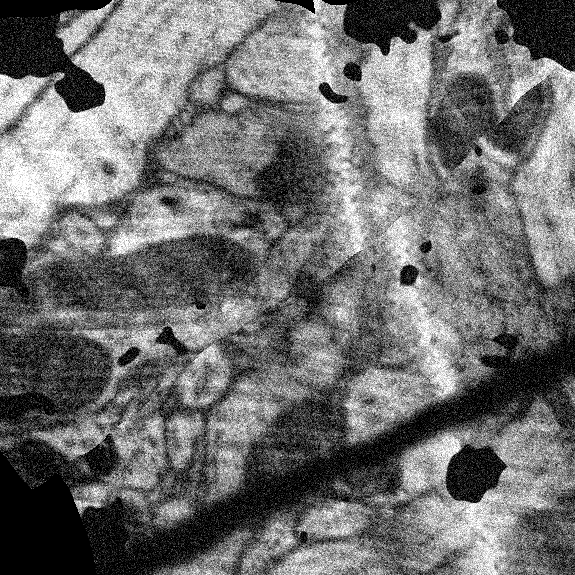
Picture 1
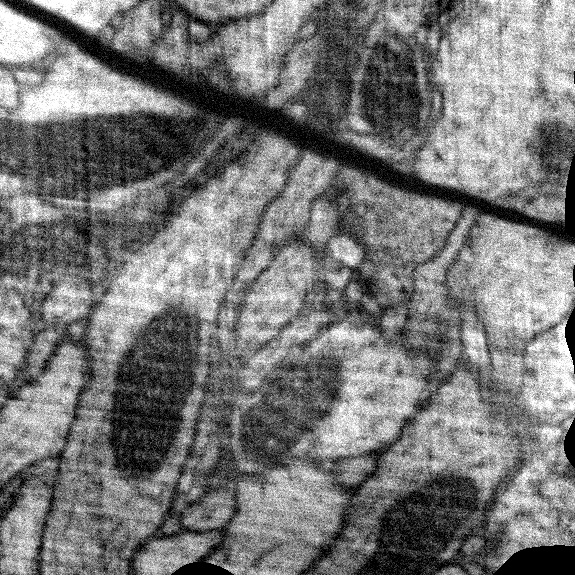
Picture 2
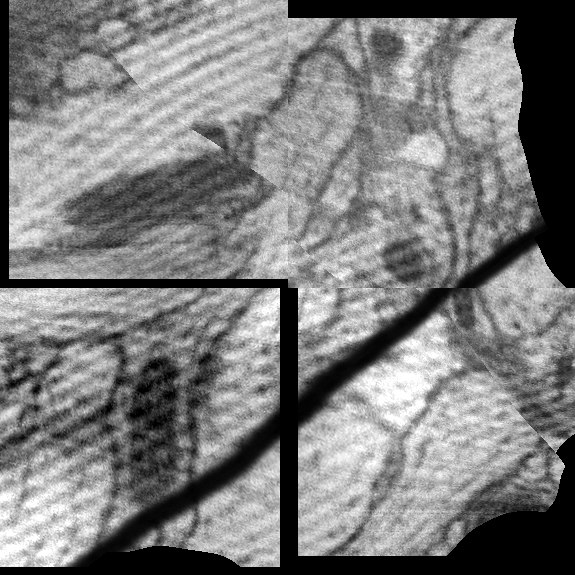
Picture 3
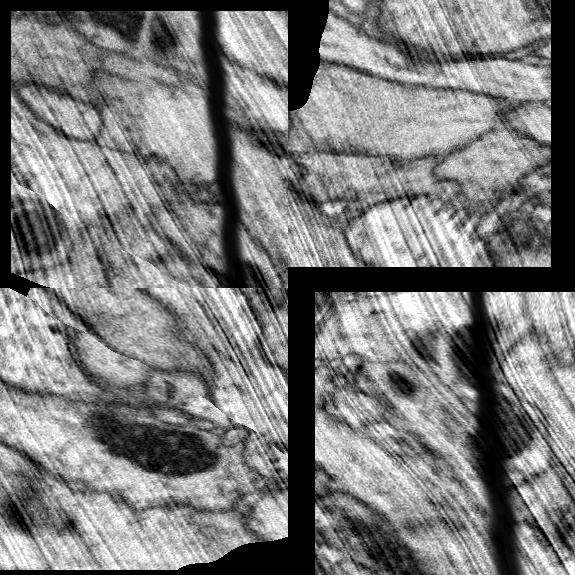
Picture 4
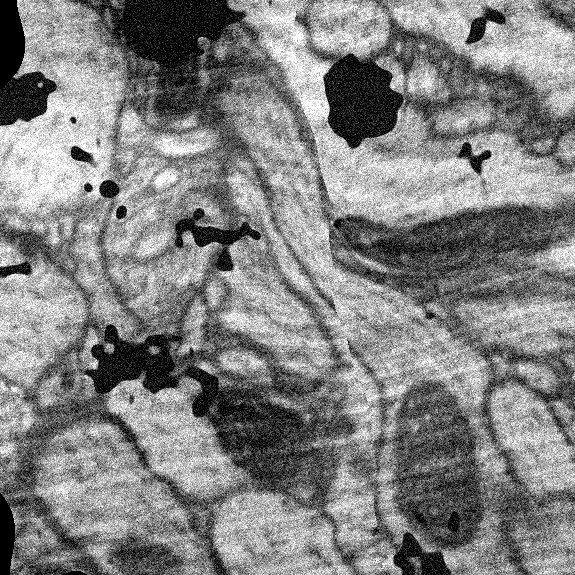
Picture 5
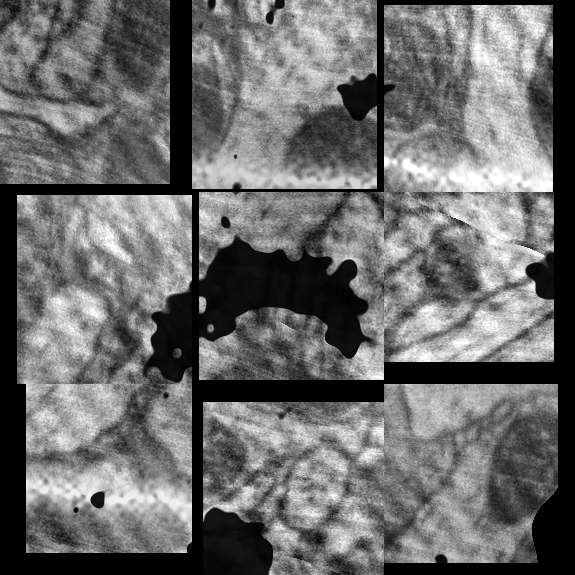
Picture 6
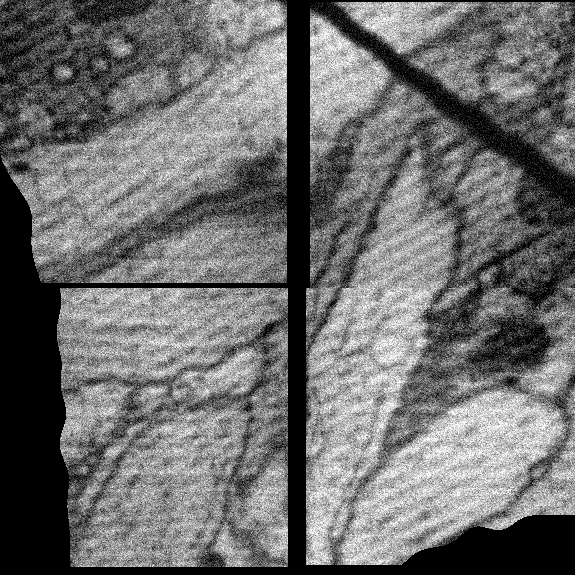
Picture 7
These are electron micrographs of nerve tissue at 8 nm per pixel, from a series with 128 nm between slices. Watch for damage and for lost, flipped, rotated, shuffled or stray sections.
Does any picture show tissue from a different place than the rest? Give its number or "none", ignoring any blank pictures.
4

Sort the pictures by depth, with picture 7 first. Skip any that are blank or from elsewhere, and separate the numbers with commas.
7, 3, 5, 2, 1, 6

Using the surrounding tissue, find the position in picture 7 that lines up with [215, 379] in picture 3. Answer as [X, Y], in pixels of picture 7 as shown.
[336, 350]

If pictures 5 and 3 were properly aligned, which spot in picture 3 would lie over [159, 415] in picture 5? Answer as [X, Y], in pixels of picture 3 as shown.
[396, 369]

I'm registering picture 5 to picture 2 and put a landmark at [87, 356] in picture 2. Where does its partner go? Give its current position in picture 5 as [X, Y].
[508, 417]

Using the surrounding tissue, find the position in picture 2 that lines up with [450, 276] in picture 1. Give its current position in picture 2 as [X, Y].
[346, 195]

